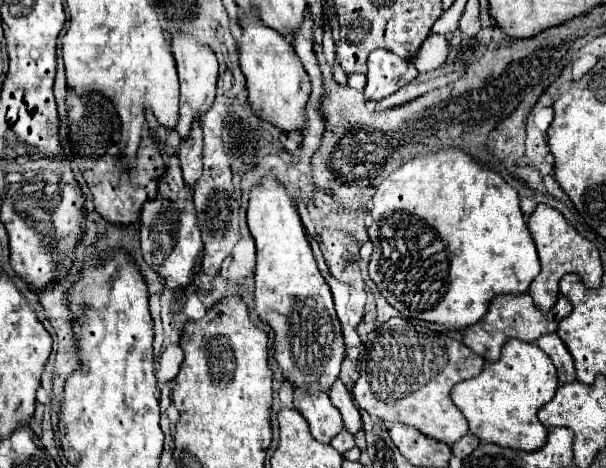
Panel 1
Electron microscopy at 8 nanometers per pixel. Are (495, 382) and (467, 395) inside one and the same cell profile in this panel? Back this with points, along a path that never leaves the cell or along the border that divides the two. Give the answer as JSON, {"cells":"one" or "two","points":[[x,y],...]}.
{"cells":"one","points":[[480,384]]}

